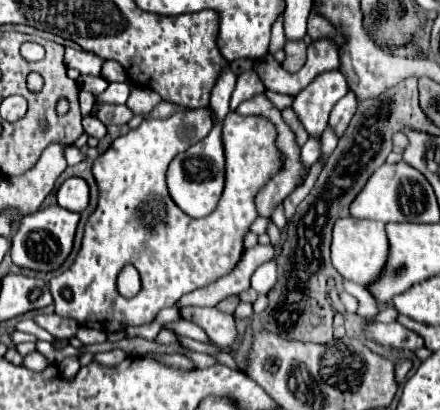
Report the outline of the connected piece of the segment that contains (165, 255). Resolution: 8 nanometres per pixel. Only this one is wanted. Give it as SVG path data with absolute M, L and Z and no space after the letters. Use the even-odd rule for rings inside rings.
M264 94L242 102L236 112L230 112L222 124L226 158L224 192L216 210L200 220L186 216L170 202L166 192L166 168L178 152L200 142L212 130L210 110L184 110L168 118L144 120L136 130L116 138L110 148L94 160L92 174L98 184L98 206L86 220L82 248L74 264L50 280L58 316L74 318L82 326L106 334L120 332L128 326L150 324L162 308L172 308L180 296L212 284L234 270L244 252L242 238L248 226L256 216L270 218L274 206L298 188L298 176L302 174L298 160L300 148L294 142L294 134L282 120L280 110L276 110ZM274 140L278 142L278 150ZM280 154L282 166L274 174L274 168L280 164ZM126 264L138 270L142 282L134 298L124 298L116 290L116 276Z

